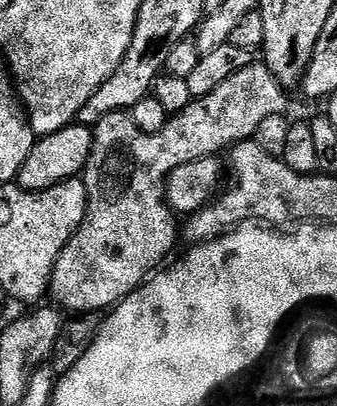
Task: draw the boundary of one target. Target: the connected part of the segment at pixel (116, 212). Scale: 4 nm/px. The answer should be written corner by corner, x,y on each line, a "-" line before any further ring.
255,60
247,68
227,76
227,80
223,80
223,84
215,88
215,92
190,102
187,108
183,108
183,112
172,115
167,125
154,134
143,132
143,128
135,124
132,113
124,110
111,116
103,116
103,120
92,127
93,147
83,171
89,206
85,210
80,228
73,233
71,240
67,240
63,252
59,252
55,262
53,278
49,282
52,301
66,311
73,310
69,312
92,314
105,309
108,311
128,294
139,289
162,265
160,262
172,252
177,234
179,238
178,215
174,214
165,201
165,179
171,176
171,172
175,172
175,168
179,168
179,164
212,158
240,142
250,141
256,135
259,124
267,120
267,116
286,113
285,94
286,87
275,80
264,61

